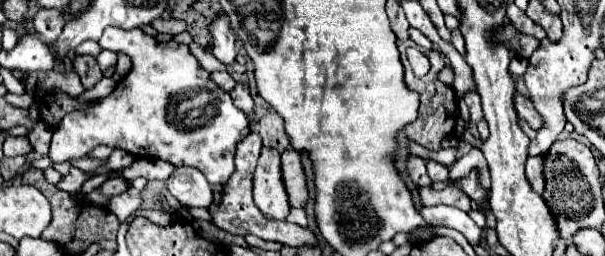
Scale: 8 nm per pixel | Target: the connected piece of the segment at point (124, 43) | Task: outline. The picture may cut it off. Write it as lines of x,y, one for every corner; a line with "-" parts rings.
108,26
100,38
100,46
112,50
116,54
128,54
132,60
130,74
120,82
122,90
114,90
108,98
100,100
98,106
86,112
70,112
62,118
62,122
54,128
52,144
50,144
50,160
54,164
70,162
86,156
96,146
104,144
110,148
126,150
138,158
158,158
166,160
174,166
194,166
198,168
210,184
226,184
230,174
234,172
234,152
236,144
250,134
248,118
242,110
232,104
228,92
224,92
218,84
210,80
210,74
198,64
196,56
188,46
176,42
158,42
154,36
144,34
140,28
122,30
120,27

